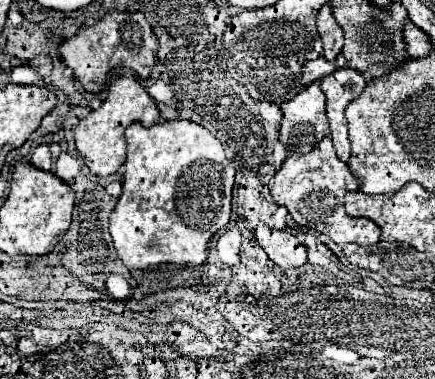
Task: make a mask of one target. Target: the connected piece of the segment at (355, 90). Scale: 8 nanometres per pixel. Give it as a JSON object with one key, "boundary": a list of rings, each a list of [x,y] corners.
{"boundary":[[[340,68],[328,74],[326,78],[320,78],[320,88],[326,96],[326,118],[332,132],[330,138],[342,162],[348,162],[350,158],[350,140],[348,140],[344,108],[348,102],[361,94],[364,86],[366,86],[365,78],[352,68]]]}

